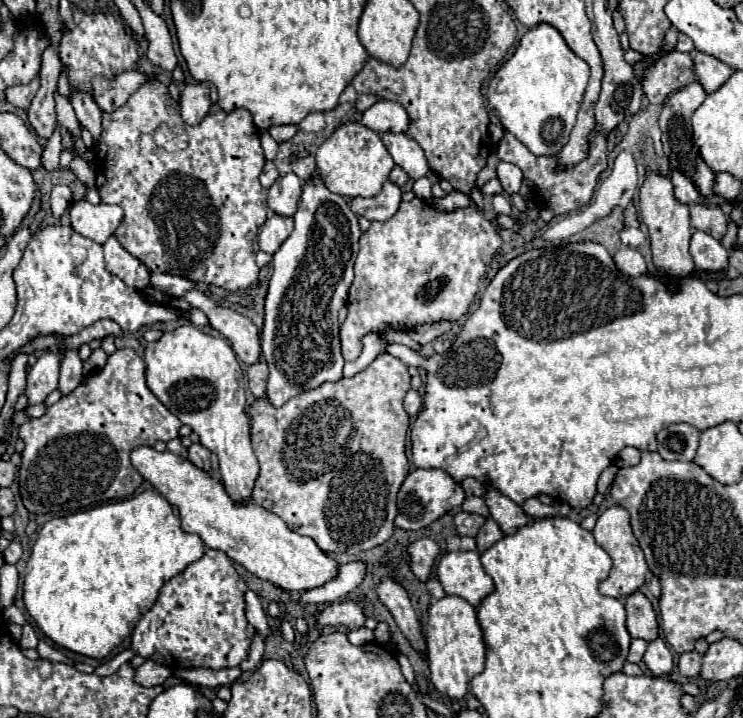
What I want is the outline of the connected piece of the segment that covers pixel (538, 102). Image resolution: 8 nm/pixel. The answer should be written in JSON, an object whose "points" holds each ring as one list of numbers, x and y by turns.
{"points":[[538,24,522,36,514,56,490,80,488,108,534,156,556,156,576,124,588,76,590,66,566,46,560,32,550,24]]}

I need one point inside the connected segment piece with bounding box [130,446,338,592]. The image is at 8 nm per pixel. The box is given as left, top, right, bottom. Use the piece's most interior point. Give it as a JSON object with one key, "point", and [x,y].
{"point":[259,540]}

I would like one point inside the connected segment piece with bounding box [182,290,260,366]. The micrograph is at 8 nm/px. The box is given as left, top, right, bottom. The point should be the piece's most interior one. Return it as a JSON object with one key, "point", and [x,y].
{"point":[239,329]}

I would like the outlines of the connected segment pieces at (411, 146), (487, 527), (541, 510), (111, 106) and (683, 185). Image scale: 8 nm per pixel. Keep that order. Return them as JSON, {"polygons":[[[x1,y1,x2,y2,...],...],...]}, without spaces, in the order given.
{"polygons":[[[386,132,380,136,384,146,388,148,392,160,412,178,418,180,422,176,426,176,430,172,426,156,422,152,422,148,416,144,416,140,408,138,406,134,392,134]],[[488,518,486,520,486,524,480,528,480,532,478,532,478,536,476,536,476,550,478,552,484,552,484,550,488,550,496,540,500,540,504,534,502,534,502,530,500,530,500,526,492,520,492,518]],[[537,497,526,500,522,508,524,512,532,518,548,517,556,514,556,509,553,506,541,504]],[[124,72,114,79,97,76,92,80,93,97,104,112,112,112,116,108,122,108,130,94,134,94,142,84,148,80,158,80,156,74,144,74,144,72]],[[674,170,670,180,672,180,672,184,674,184,674,196,676,196,676,200,678,200,678,202,692,206,692,204,696,204,696,202,700,200,698,190,696,190,696,188,694,188,694,184,690,182,690,178,686,178,682,172]]]}

